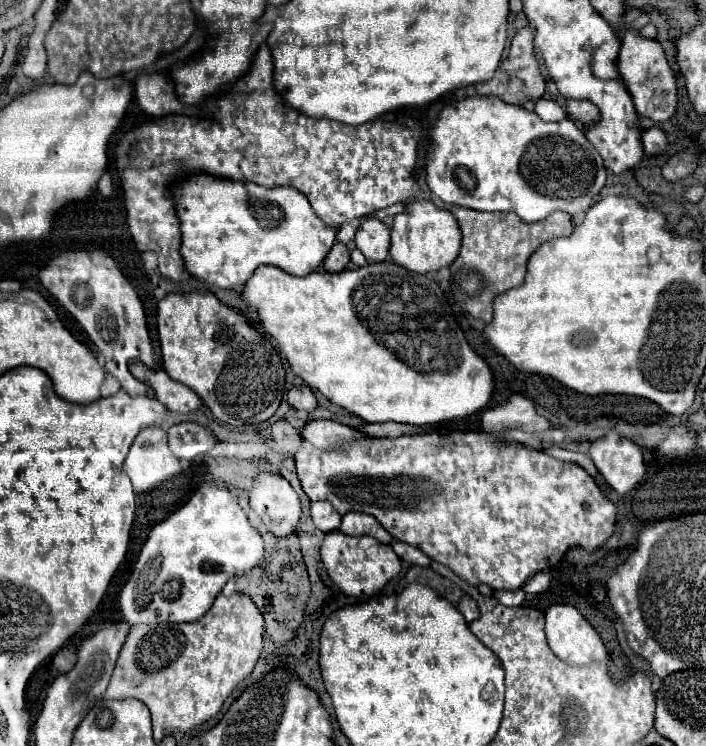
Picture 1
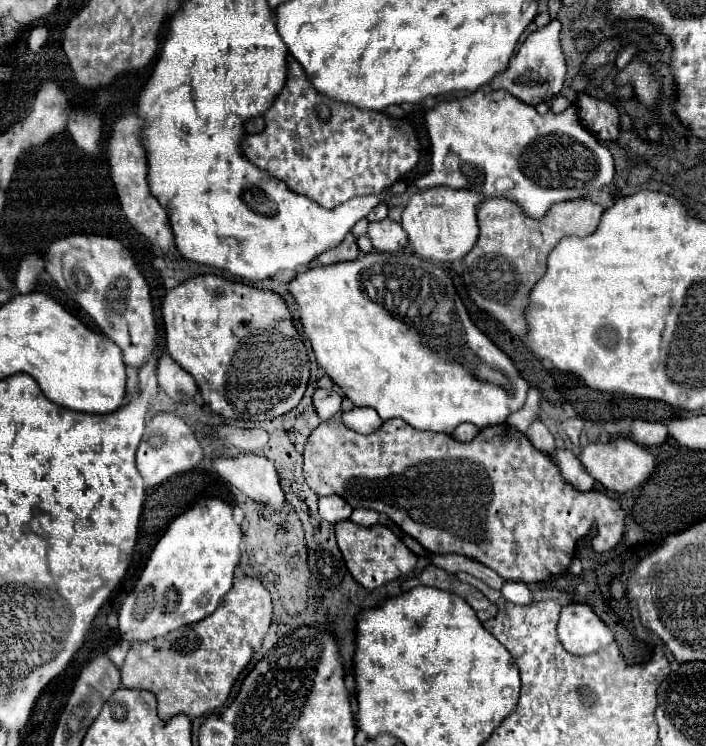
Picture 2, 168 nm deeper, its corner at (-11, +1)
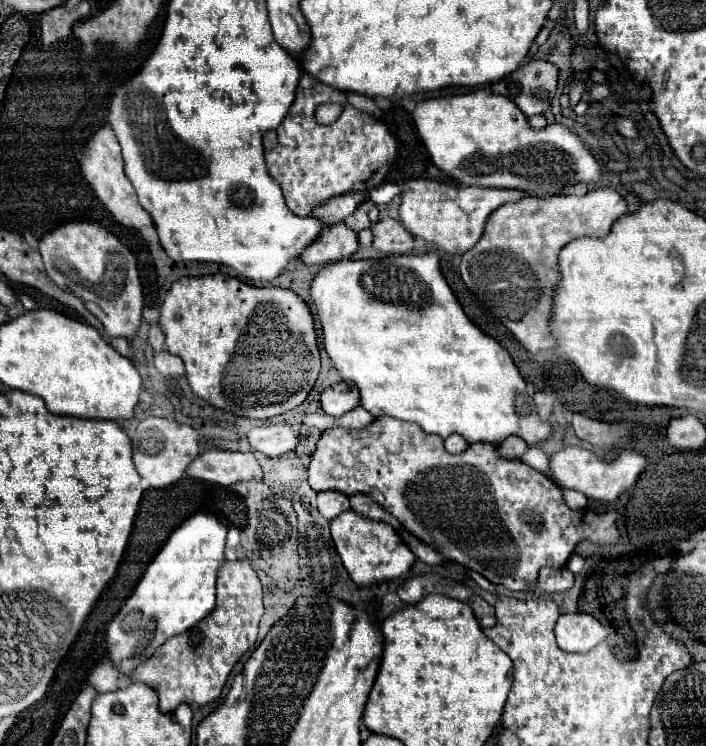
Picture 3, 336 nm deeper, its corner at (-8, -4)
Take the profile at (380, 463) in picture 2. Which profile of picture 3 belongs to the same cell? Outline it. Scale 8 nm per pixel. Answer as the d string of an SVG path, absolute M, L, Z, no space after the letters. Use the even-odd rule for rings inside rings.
M390 416L376 418L364 430L324 430L314 454L310 456L308 482L316 492L336 490L348 498L356 494L368 496L372 502L396 516L398 522L420 542L432 544L432 548L448 560L462 564L486 576L490 582L502 584L514 592L532 590L540 568L566 566L576 544L582 540L596 546L614 546L620 540L616 524L618 512L610 510L598 514L588 508L572 512L564 504L562 492L552 478L530 468L518 458L504 458L496 444L476 442L462 454L452 456L446 452L440 436L428 436L426 432L420 432L416 424L392 420Z

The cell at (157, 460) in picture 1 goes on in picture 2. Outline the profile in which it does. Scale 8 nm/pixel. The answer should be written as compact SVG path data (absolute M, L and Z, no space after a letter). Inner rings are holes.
M157 413L145 427L137 449L137 469L145 479L147 487L159 485L175 473L185 473L195 469L195 465L203 459L201 443L195 431L175 413Z

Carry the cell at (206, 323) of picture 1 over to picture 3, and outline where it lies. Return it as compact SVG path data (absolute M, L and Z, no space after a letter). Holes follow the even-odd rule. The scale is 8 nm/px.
M186 276L176 280L160 308L166 350L180 356L192 392L214 406L252 420L300 406L320 372L318 340L306 302L284 288L254 288L238 278Z

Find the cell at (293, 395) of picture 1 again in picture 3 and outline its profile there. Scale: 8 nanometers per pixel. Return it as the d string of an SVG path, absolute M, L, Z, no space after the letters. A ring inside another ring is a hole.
M344 380L326 388L320 396L320 406L328 416L342 416L358 406L356 386Z

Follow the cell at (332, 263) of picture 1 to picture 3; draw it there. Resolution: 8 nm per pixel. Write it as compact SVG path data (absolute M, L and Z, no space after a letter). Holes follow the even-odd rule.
M344 222L334 224L312 244L312 248L304 250L304 256L300 258L304 264L316 264L324 266L328 262L336 262L342 258L350 258L358 250L358 238L356 232L346 228Z

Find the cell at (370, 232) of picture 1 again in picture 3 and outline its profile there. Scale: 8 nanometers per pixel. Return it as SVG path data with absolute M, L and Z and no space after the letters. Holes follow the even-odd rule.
M378 220L372 224L372 246L384 254L410 254L414 248L414 236L400 224L400 220Z

